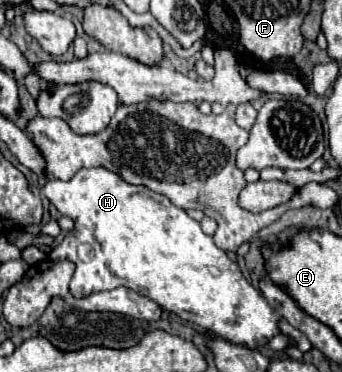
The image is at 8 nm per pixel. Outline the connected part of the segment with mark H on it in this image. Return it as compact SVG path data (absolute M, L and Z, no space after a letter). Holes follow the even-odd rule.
M83 168L67 182L49 180L41 192L63 216L69 216L75 222L75 230L69 232L65 240L49 254L51 260L71 260L75 264L75 274L71 280L71 294L75 298L125 286L141 296L155 300L161 308L177 314L179 318L195 322L233 344L257 348L265 346L273 334L279 334L279 316L267 304L267 300L245 280L239 266L227 258L225 250L217 248L213 238L201 230L199 222L189 218L185 210L173 206L167 196L157 194L145 186L129 184L121 178L121 174L105 168ZM79 244L89 244L95 252L93 258L81 260L77 252Z

